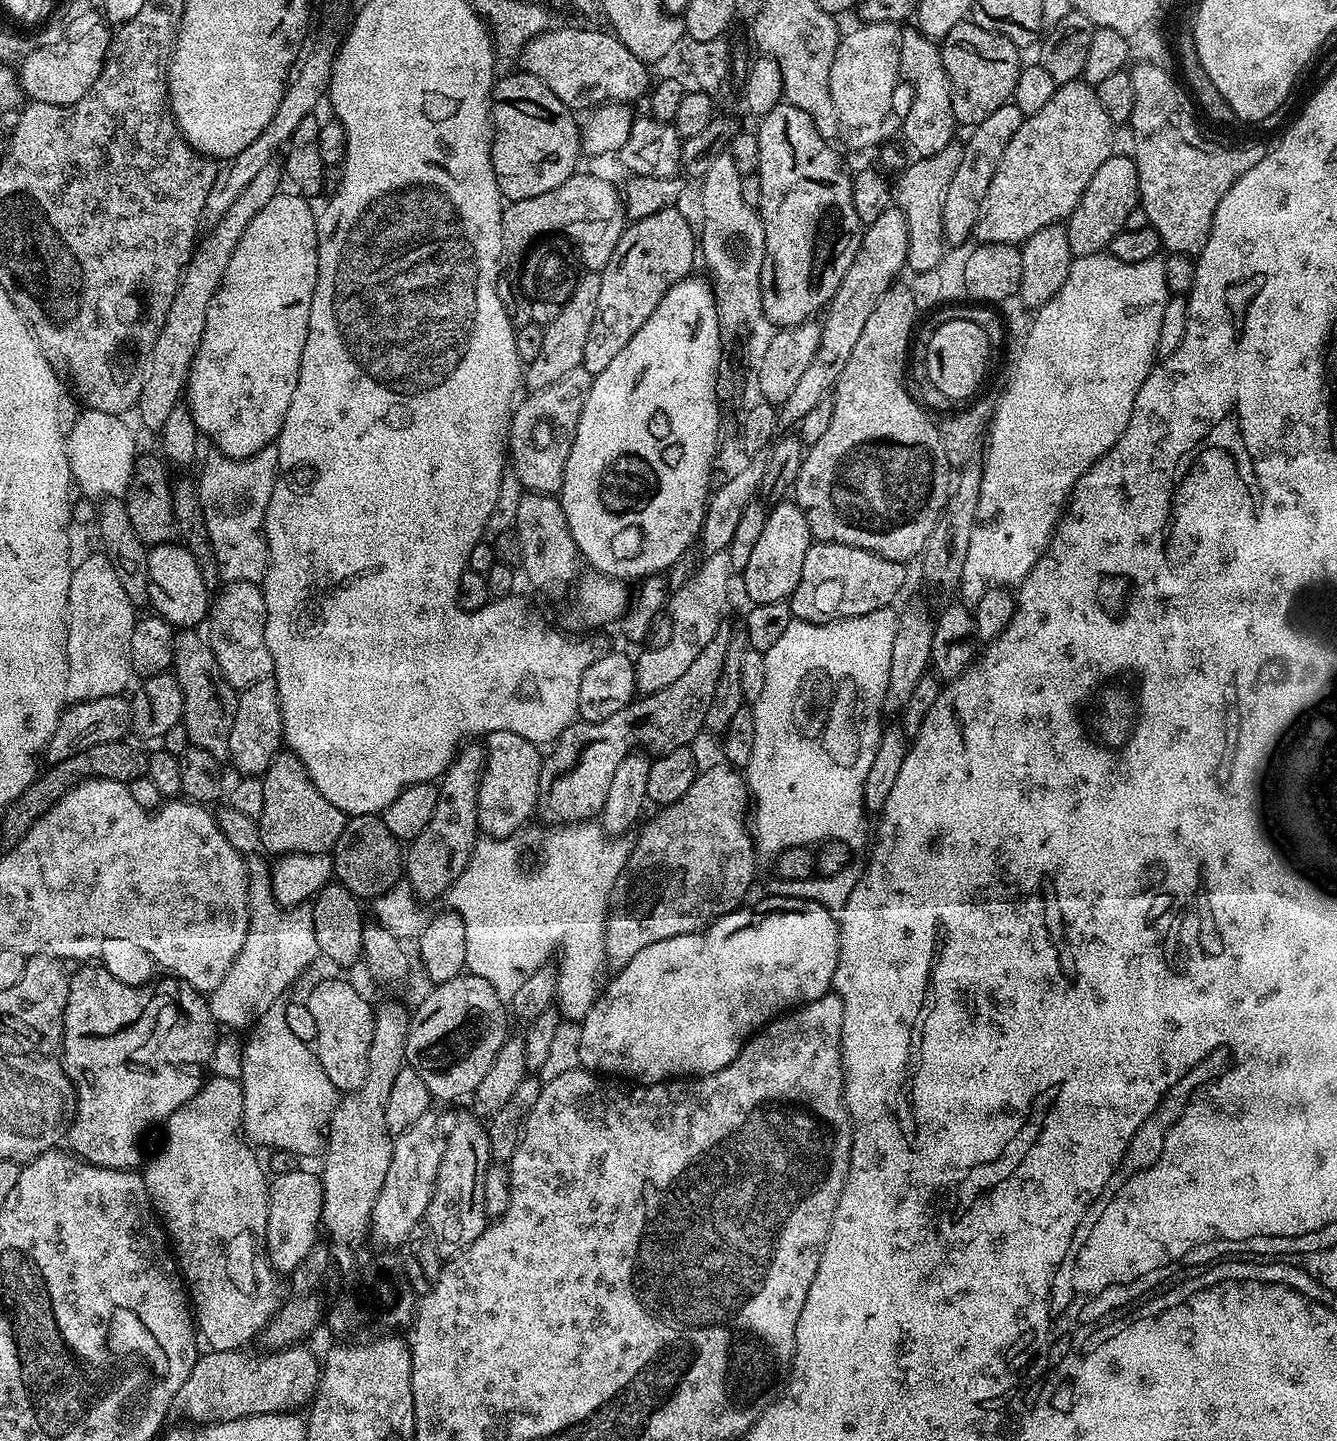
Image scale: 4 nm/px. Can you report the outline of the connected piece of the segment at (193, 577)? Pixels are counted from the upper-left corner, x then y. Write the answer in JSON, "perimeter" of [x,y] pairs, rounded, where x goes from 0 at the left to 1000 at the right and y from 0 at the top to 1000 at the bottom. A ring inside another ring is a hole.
{"perimeter":[[[135,376],[115,378],[111,380],[111,387],[112,404],[111,417],[113,424],[124,432],[127,432],[132,437],[152,434],[157,427],[157,408],[153,405],[151,396],[144,382]]]}

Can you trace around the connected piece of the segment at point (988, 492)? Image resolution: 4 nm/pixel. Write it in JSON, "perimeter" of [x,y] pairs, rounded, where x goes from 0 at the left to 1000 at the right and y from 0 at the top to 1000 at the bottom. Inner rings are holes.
{"perimeter":[[[820,176],[818,178],[806,178],[803,180],[800,190],[797,196],[794,196],[794,201],[785,207],[774,217],[775,223],[769,228],[766,233],[766,239],[757,253],[757,259],[751,266],[751,273],[745,278],[745,285],[742,287],[742,293],[737,299],[737,310],[734,314],[734,332],[733,332],[733,342],[731,343],[731,354],[730,355],[730,364],[726,371],[725,387],[733,386],[733,400],[727,396],[722,396],[720,403],[720,407],[725,408],[725,417],[729,418],[734,415],[740,407],[760,407],[767,402],[770,396],[778,389],[787,371],[790,368],[790,363],[798,350],[799,345],[805,335],[818,323],[839,304],[842,296],[845,293],[845,287],[848,285],[848,276],[851,276],[851,271],[854,271],[854,265],[860,260],[860,257],[865,252],[867,229],[869,226],[870,216],[875,206],[872,197],[872,187],[871,180],[865,179],[857,182],[839,182],[830,176]]]}

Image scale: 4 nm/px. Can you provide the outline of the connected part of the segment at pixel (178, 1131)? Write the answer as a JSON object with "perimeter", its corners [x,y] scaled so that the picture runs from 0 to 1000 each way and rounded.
{"perimeter":[[[159,747],[153,749],[153,752],[142,762],[142,765],[137,766],[133,770],[130,770],[126,775],[123,783],[123,792],[117,799],[117,803],[110,806],[106,815],[109,820],[111,831],[114,832],[114,837],[117,839],[117,845],[121,847],[125,857],[127,858],[128,865],[133,875],[133,879],[136,883],[136,888],[139,892],[139,896],[142,900],[143,907],[145,908],[145,918],[149,926],[156,932],[155,935],[159,938],[176,938],[182,936],[188,929],[197,925],[197,921],[203,917],[203,913],[209,908],[211,900],[209,900],[209,888],[203,876],[200,874],[200,826],[202,824],[199,811],[194,808],[194,805],[191,802],[189,795],[181,788],[181,778],[182,776],[182,755],[179,749],[172,749],[168,747]]]}

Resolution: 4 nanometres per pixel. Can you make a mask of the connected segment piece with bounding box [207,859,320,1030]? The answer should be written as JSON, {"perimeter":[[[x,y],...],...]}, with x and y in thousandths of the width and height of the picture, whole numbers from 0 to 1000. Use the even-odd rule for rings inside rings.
{"perimeter":[[[188,596],[185,598],[185,600],[187,640],[185,641],[184,654],[181,656],[178,665],[175,665],[175,670],[172,670],[169,679],[166,679],[165,684],[155,692],[156,700],[159,702],[162,711],[171,715],[188,714],[188,711],[194,709],[196,704],[199,704],[199,701],[202,701],[202,698],[205,698],[205,695],[213,690],[212,688],[215,687],[215,683],[220,682],[239,663],[239,657],[233,645],[233,632],[227,629],[216,629],[211,632],[209,628],[202,623],[201,600],[200,599],[194,600],[193,598]]]}

